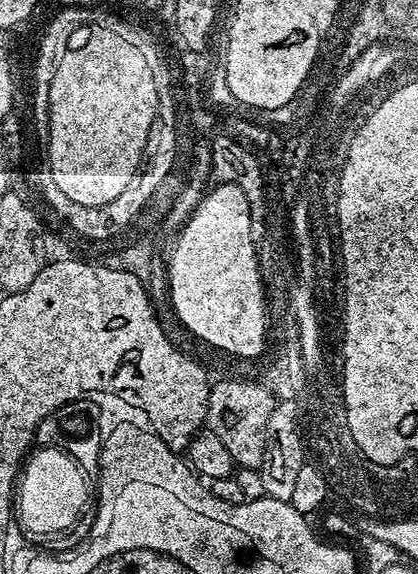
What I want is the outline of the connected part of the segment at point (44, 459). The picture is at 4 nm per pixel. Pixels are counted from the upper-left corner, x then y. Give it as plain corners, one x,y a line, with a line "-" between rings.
40,447
27,458
20,474
16,511
26,530
36,535
60,533
70,528
88,499
87,476
76,462
56,447

